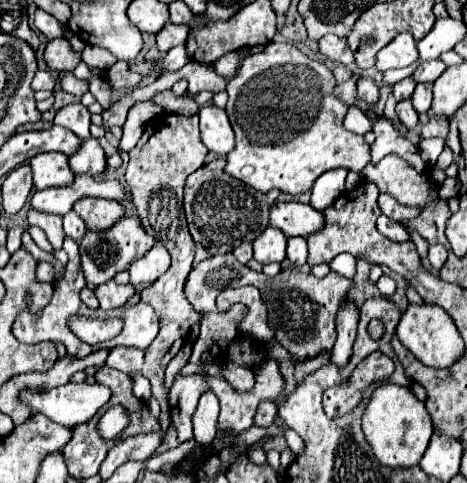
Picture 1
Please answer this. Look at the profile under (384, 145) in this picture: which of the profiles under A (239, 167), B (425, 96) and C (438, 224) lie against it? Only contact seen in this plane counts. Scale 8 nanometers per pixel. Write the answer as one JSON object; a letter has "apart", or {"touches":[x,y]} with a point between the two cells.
{"A":{"touches":[369,153]},"B":"apart","C":{"touches":[404,160]}}

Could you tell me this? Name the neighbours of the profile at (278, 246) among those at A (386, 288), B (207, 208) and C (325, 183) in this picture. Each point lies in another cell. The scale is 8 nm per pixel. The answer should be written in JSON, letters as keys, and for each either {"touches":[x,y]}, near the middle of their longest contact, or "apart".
{"A":"apart","B":{"touches":[260,233]},"C":"apart"}

